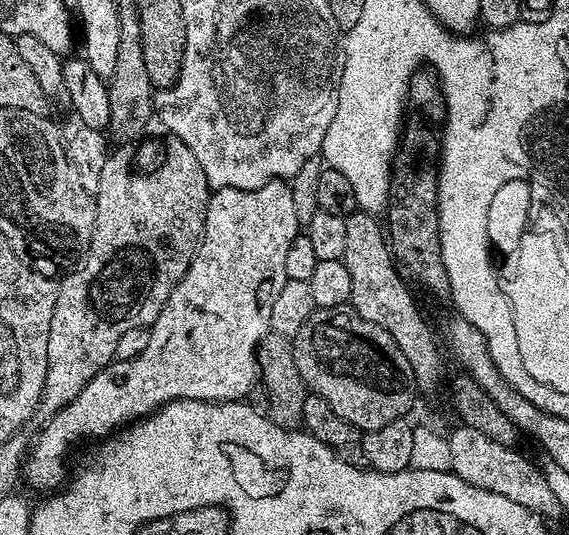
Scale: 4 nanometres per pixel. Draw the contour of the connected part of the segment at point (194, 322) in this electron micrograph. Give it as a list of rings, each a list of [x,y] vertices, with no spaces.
[[[272,180],[254,190],[215,189],[208,197],[204,233],[196,246],[196,256],[152,325],[146,350],[133,360],[116,360],[96,373],[63,412],[56,413],[43,425],[44,430],[42,428],[35,437],[26,460],[26,480],[28,478],[36,488],[59,489],[68,444],[74,443],[79,436],[107,437],[141,418],[152,416],[169,400],[243,401],[252,384],[254,388],[257,383],[256,347],[270,331],[270,309],[274,306],[274,298],[278,298],[282,286],[289,280],[286,272],[288,251],[296,243],[301,228],[294,211],[292,189],[285,181]]]

